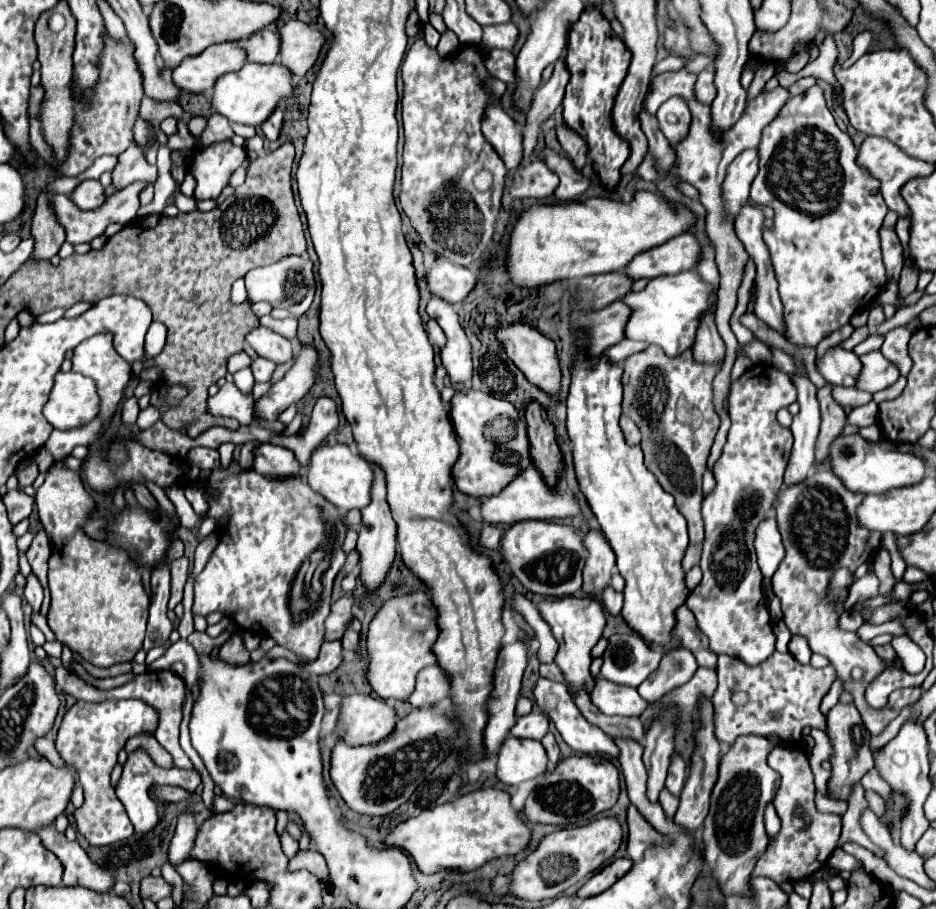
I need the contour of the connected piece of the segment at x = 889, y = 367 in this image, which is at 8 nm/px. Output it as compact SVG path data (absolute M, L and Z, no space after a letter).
M880 350L864 354L864 356L860 356L860 360L864 364L862 376L860 376L858 386L856 386L860 390L868 390L874 394L878 390L892 386L900 376L898 366L892 364Z

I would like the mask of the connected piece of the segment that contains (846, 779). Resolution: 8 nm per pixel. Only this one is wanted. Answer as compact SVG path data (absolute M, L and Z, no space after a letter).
M840 702L826 716L826 734L834 748L834 754L830 758L832 774L828 780L828 794L832 800L848 802L854 784L858 784L862 780L862 776L874 768L874 758L872 758L872 750L870 750L870 734L862 724L862 718L860 718L860 712L856 710L856 706L840 704Z

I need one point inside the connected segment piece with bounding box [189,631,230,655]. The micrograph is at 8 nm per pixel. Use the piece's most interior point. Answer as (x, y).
(203, 644)

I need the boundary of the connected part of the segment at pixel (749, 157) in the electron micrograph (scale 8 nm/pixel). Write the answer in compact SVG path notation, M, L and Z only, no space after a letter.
M750 148L744 150L730 166L728 166L728 176L722 186L724 202L728 214L734 218L740 212L740 206L750 198L750 184L758 172L758 150Z

